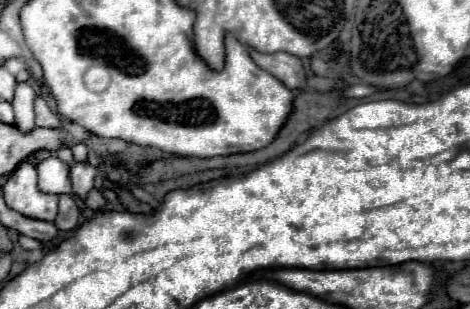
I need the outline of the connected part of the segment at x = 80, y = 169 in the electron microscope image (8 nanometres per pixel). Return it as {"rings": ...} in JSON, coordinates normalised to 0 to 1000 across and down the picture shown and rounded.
{"rings":[[[160,524],[151,537],[151,595],[155,595],[155,628],[181,647],[185,621],[198,608],[198,576],[206,563],[206,544],[194,537],[189,524]]]}

